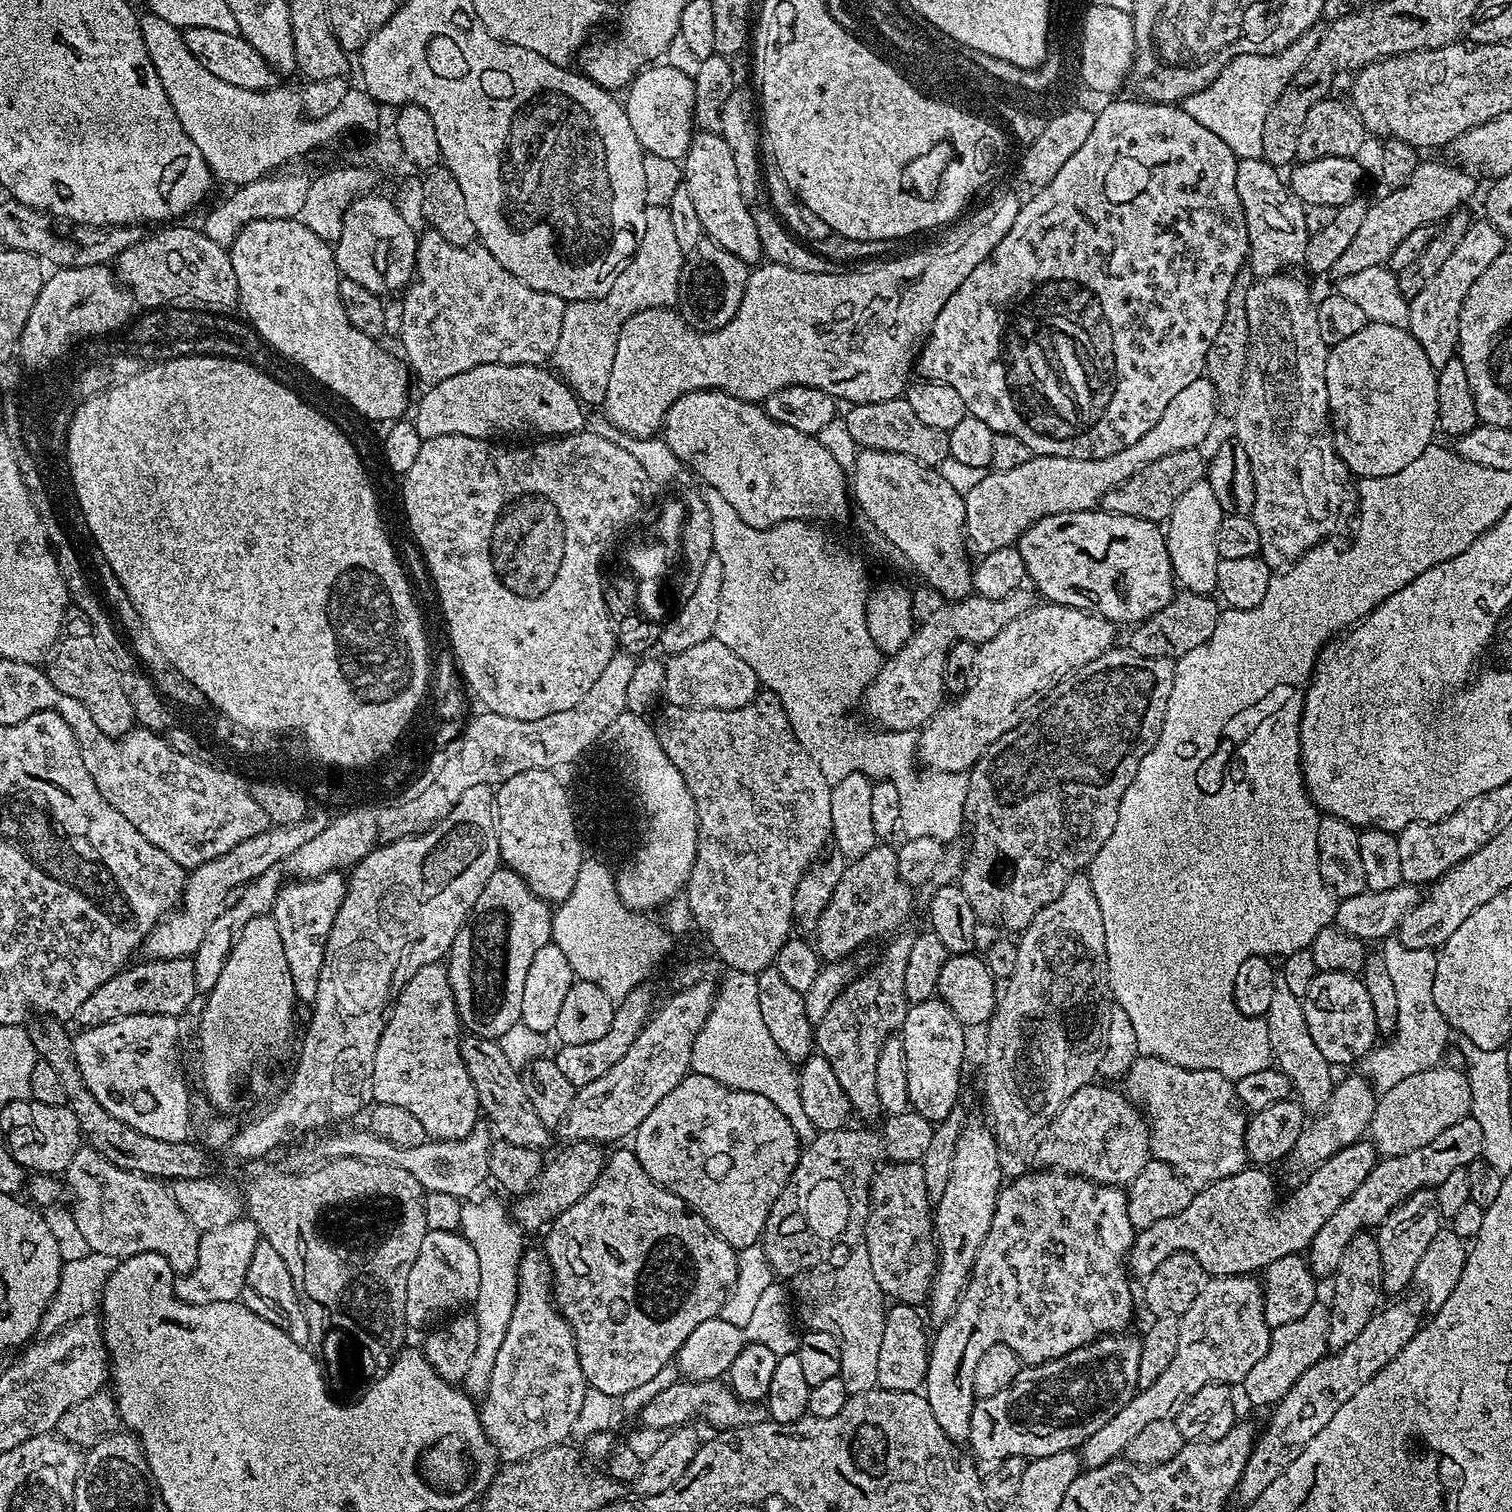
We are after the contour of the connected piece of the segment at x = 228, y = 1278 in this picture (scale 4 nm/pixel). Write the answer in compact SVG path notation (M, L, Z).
M247 1218L235 1220L230 1226L203 1233L198 1246L198 1262L188 1276L175 1281L176 1297L187 1304L239 1301L246 1289L246 1270L250 1270L250 1258L262 1242L260 1229Z

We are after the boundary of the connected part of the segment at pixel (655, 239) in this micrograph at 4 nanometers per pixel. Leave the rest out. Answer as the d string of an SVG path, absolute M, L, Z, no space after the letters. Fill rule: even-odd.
M650 204L644 210L644 222L638 232L636 252L622 270L622 274L618 274L618 282L614 282L614 286L610 286L610 290L601 300L577 300L565 307L562 314L562 334L558 334L558 346L554 350L551 363L556 364L555 371L560 379L576 393L577 400L585 405L603 405L606 382L610 382L610 370L614 366L616 343L620 337L622 326L627 320L631 320L634 314L638 314L642 310L666 308L677 303L680 271L685 259L686 253L678 246L667 207L662 204Z

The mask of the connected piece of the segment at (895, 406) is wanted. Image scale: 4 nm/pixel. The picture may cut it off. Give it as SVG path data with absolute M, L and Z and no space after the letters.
M897 398L886 402L870 402L869 404L854 404L843 413L846 430L850 430L850 438L861 449L882 450L890 454L906 454L920 464L938 466L950 450L950 438L942 430L934 430L934 426L926 426L918 414L910 406L907 398Z

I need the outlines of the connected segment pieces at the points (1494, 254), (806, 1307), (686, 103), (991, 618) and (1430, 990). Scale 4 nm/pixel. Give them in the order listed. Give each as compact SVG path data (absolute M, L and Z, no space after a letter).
M1480 218L1480 221L1469 223L1466 234L1462 234L1462 242L1454 246L1454 254L1446 258L1446 262L1426 282L1425 288L1419 292L1414 299L1408 301L1408 322L1407 329L1412 337L1426 350L1426 358L1437 370L1446 366L1446 362L1454 359L1458 352L1460 339L1458 338L1458 326L1460 325L1460 311L1462 302L1478 280L1478 274L1494 262L1506 250L1506 241L1504 235L1496 229L1495 226L1488 223L1487 219Z
M844 1264L829 1272L820 1271L813 1271L799 1281L800 1297L797 1295L794 1300L798 1320L805 1329L825 1332L837 1340L840 1344L840 1381L846 1386L849 1396L857 1396L877 1387L878 1349L882 1347L878 1326L884 1322L886 1297L874 1278L874 1270L867 1266L851 1268Z
M656 62L651 66L640 69L632 78L631 84L626 89L628 97L622 100L626 114L630 118L630 126L634 126L634 138L644 148L645 153L658 158L670 158L677 162L683 161L684 155L688 153L688 147L694 135L694 92L696 81L691 75L688 76L680 68L675 68L672 64Z
M1017 590L1006 598L982 598L969 594L963 600L944 602L941 608L934 609L921 624L919 621L915 625L908 641L881 663L880 672L865 690L862 704L872 715L871 723L886 732L916 732L923 728L946 700L944 663L950 646L958 640L977 646L990 642L1033 604L1034 600L1024 590Z
M1398 938L1389 939L1386 947L1388 949L1384 952L1384 972L1392 983L1393 994L1396 995L1396 1033L1389 1044L1381 1043L1373 1047L1362 1061L1365 1072L1363 1075L1377 1093L1390 1090L1390 1086L1398 1086L1398 1082L1410 1078L1410 1074L1437 1067L1443 1061L1440 1059L1444 1056L1444 1047L1447 1044L1449 1047L1450 1044L1450 1029L1446 1018L1442 1018L1442 1010L1434 1006L1437 953L1431 948L1414 950L1402 946Z

